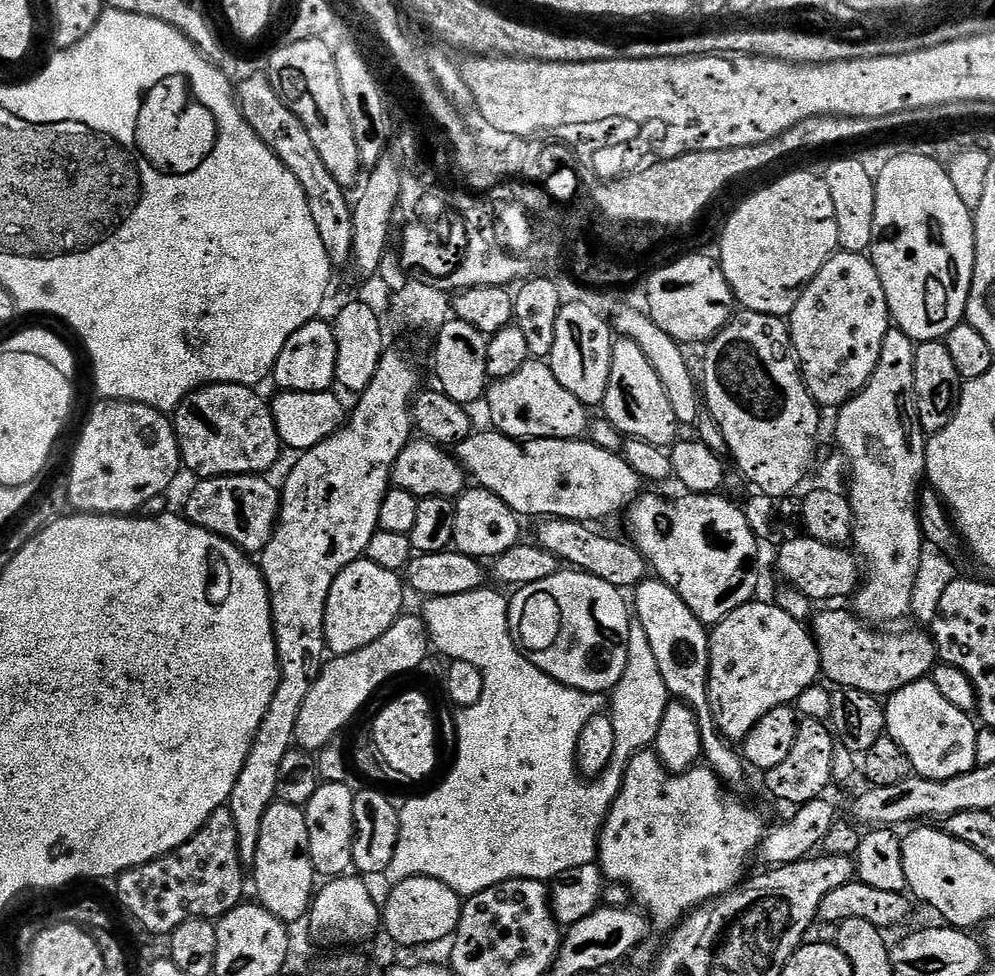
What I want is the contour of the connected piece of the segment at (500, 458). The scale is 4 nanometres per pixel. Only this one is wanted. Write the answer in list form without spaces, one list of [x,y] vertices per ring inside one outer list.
[[[487,430],[488,432],[473,431],[470,438],[466,438],[461,444],[455,445],[454,455],[460,461],[460,467],[464,469],[469,477],[472,476],[479,487],[485,488],[487,492],[492,492],[498,498],[502,498],[502,502],[506,502],[506,506],[510,506],[512,511],[521,518],[527,516],[540,516],[536,518],[555,518],[558,520],[578,520],[581,522],[597,522],[596,520],[604,520],[607,516],[612,516],[615,512],[623,513],[628,505],[641,495],[644,482],[639,474],[624,461],[623,455],[611,452],[610,450],[602,450],[598,446],[594,446],[586,438],[578,440],[515,440],[509,436],[504,436],[501,432],[495,430]]]

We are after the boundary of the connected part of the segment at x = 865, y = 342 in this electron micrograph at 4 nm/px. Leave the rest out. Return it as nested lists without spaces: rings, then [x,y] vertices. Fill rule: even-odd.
[[[837,251],[804,287],[786,323],[788,333],[792,335],[792,348],[804,374],[804,384],[808,387],[808,396],[825,409],[839,409],[841,404],[858,395],[866,382],[870,382],[882,354],[882,342],[890,327],[886,290],[882,290],[878,270],[874,270],[871,259],[859,252]]]

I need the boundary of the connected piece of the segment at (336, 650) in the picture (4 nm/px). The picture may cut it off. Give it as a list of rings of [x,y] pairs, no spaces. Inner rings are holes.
[[[367,558],[356,560],[343,568],[334,578],[334,586],[330,586],[330,594],[326,598],[324,642],[327,651],[333,657],[354,654],[354,650],[362,650],[362,646],[370,646],[370,642],[382,638],[382,634],[386,634],[386,630],[390,630],[390,626],[394,626],[394,622],[405,611],[404,592],[406,593],[405,581],[397,573],[382,570],[382,566],[374,566],[374,562]]]

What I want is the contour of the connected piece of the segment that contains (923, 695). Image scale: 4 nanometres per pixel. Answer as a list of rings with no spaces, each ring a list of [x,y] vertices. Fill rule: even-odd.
[[[931,678],[915,680],[902,686],[884,704],[884,727],[886,734],[906,750],[906,758],[910,758],[912,771],[915,775],[925,776],[927,780],[945,780],[954,778],[972,771],[976,767],[976,733],[978,724],[972,721],[973,717],[963,712],[953,703],[948,702],[935,686]]]

